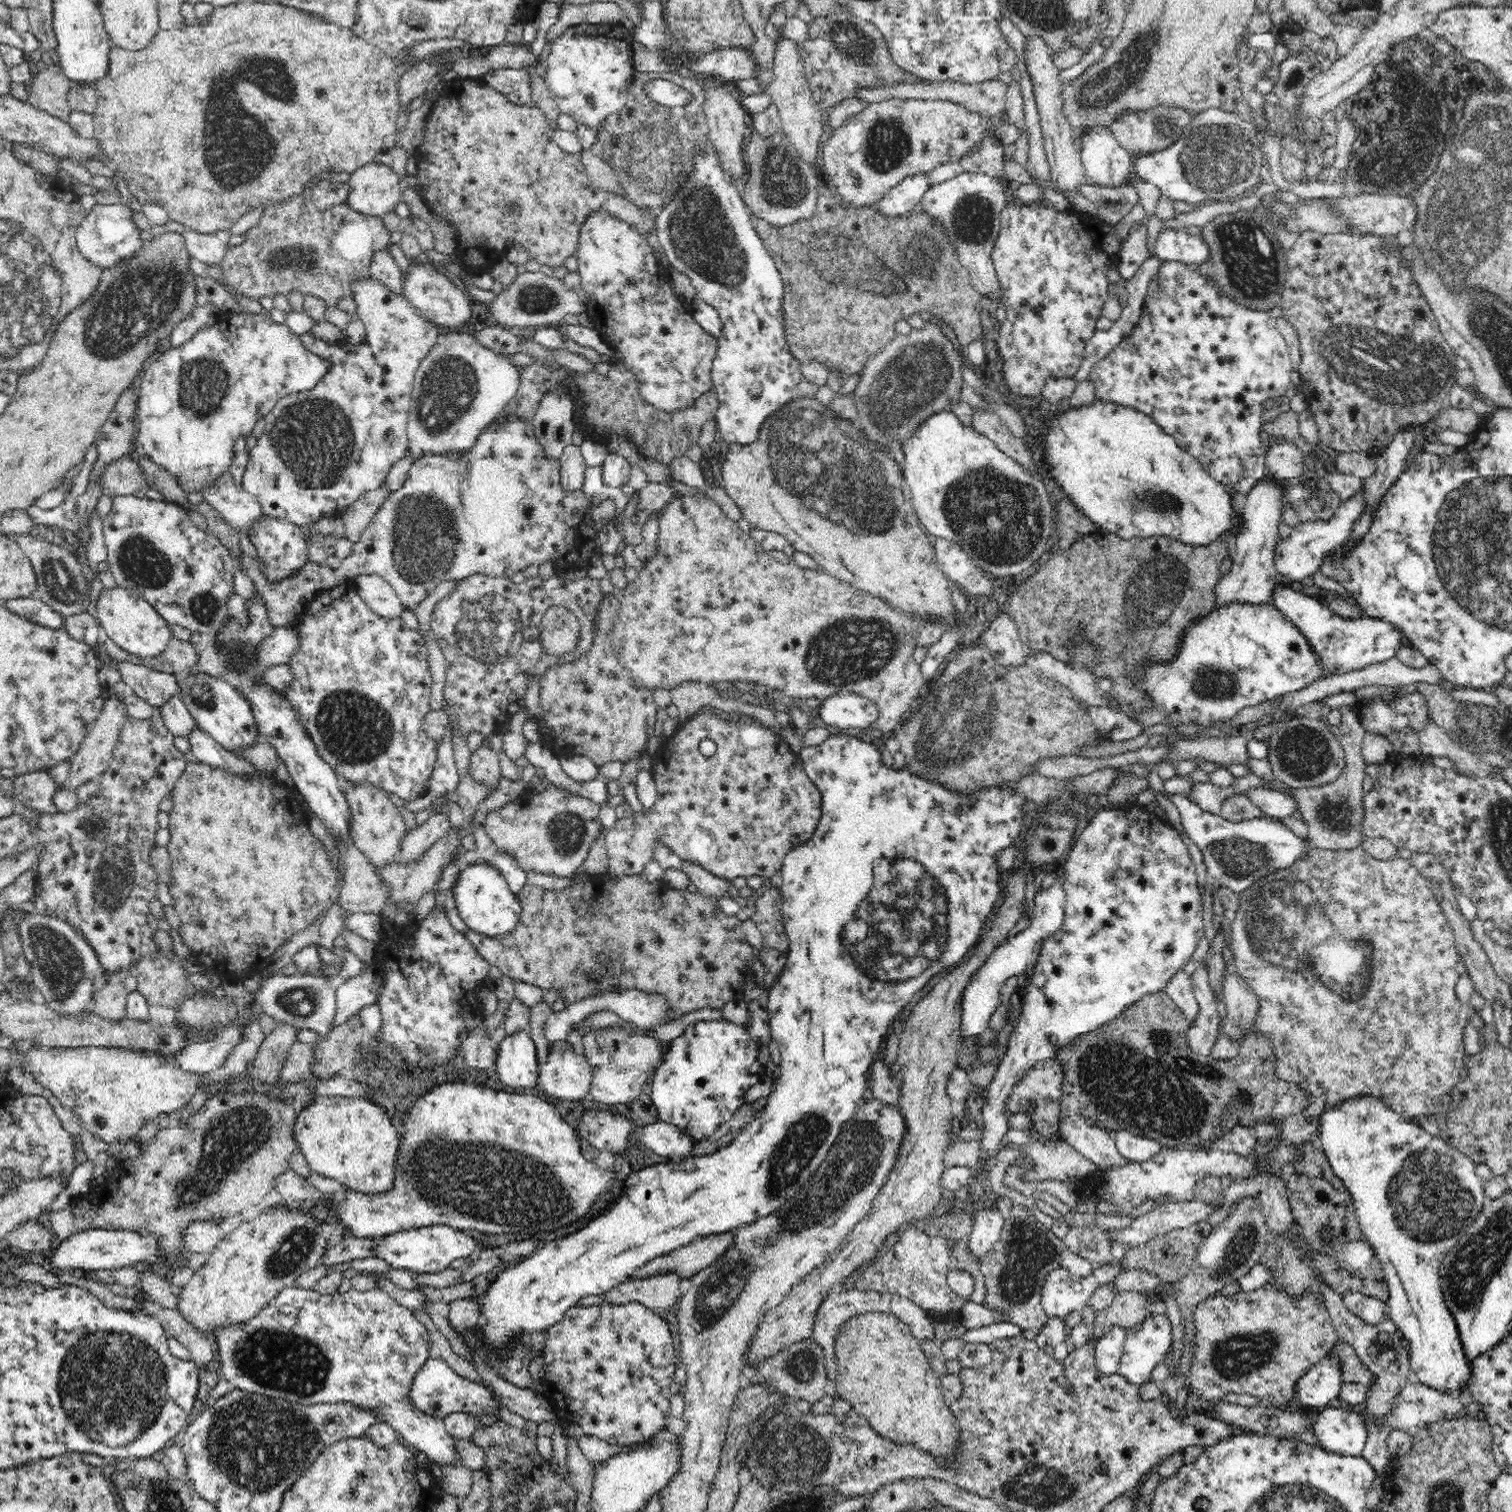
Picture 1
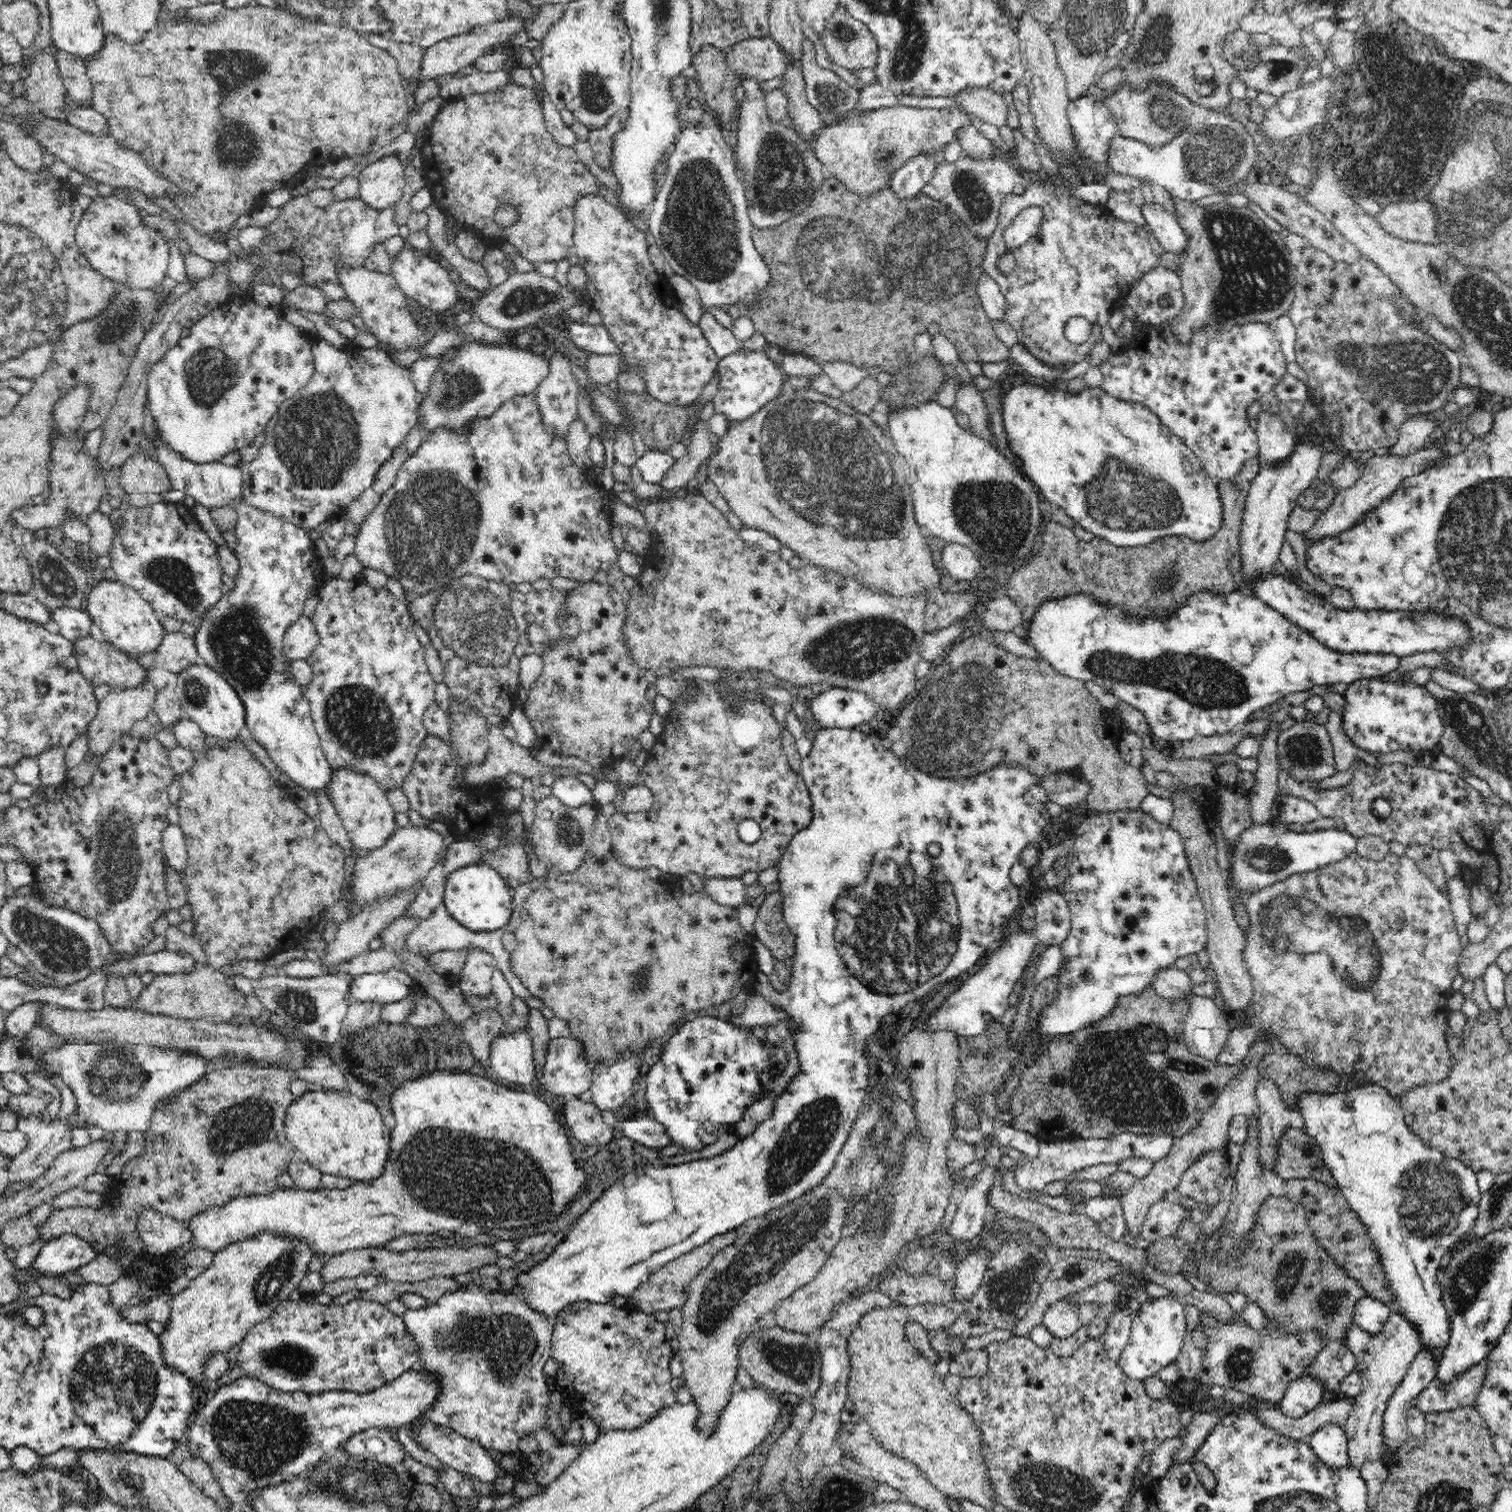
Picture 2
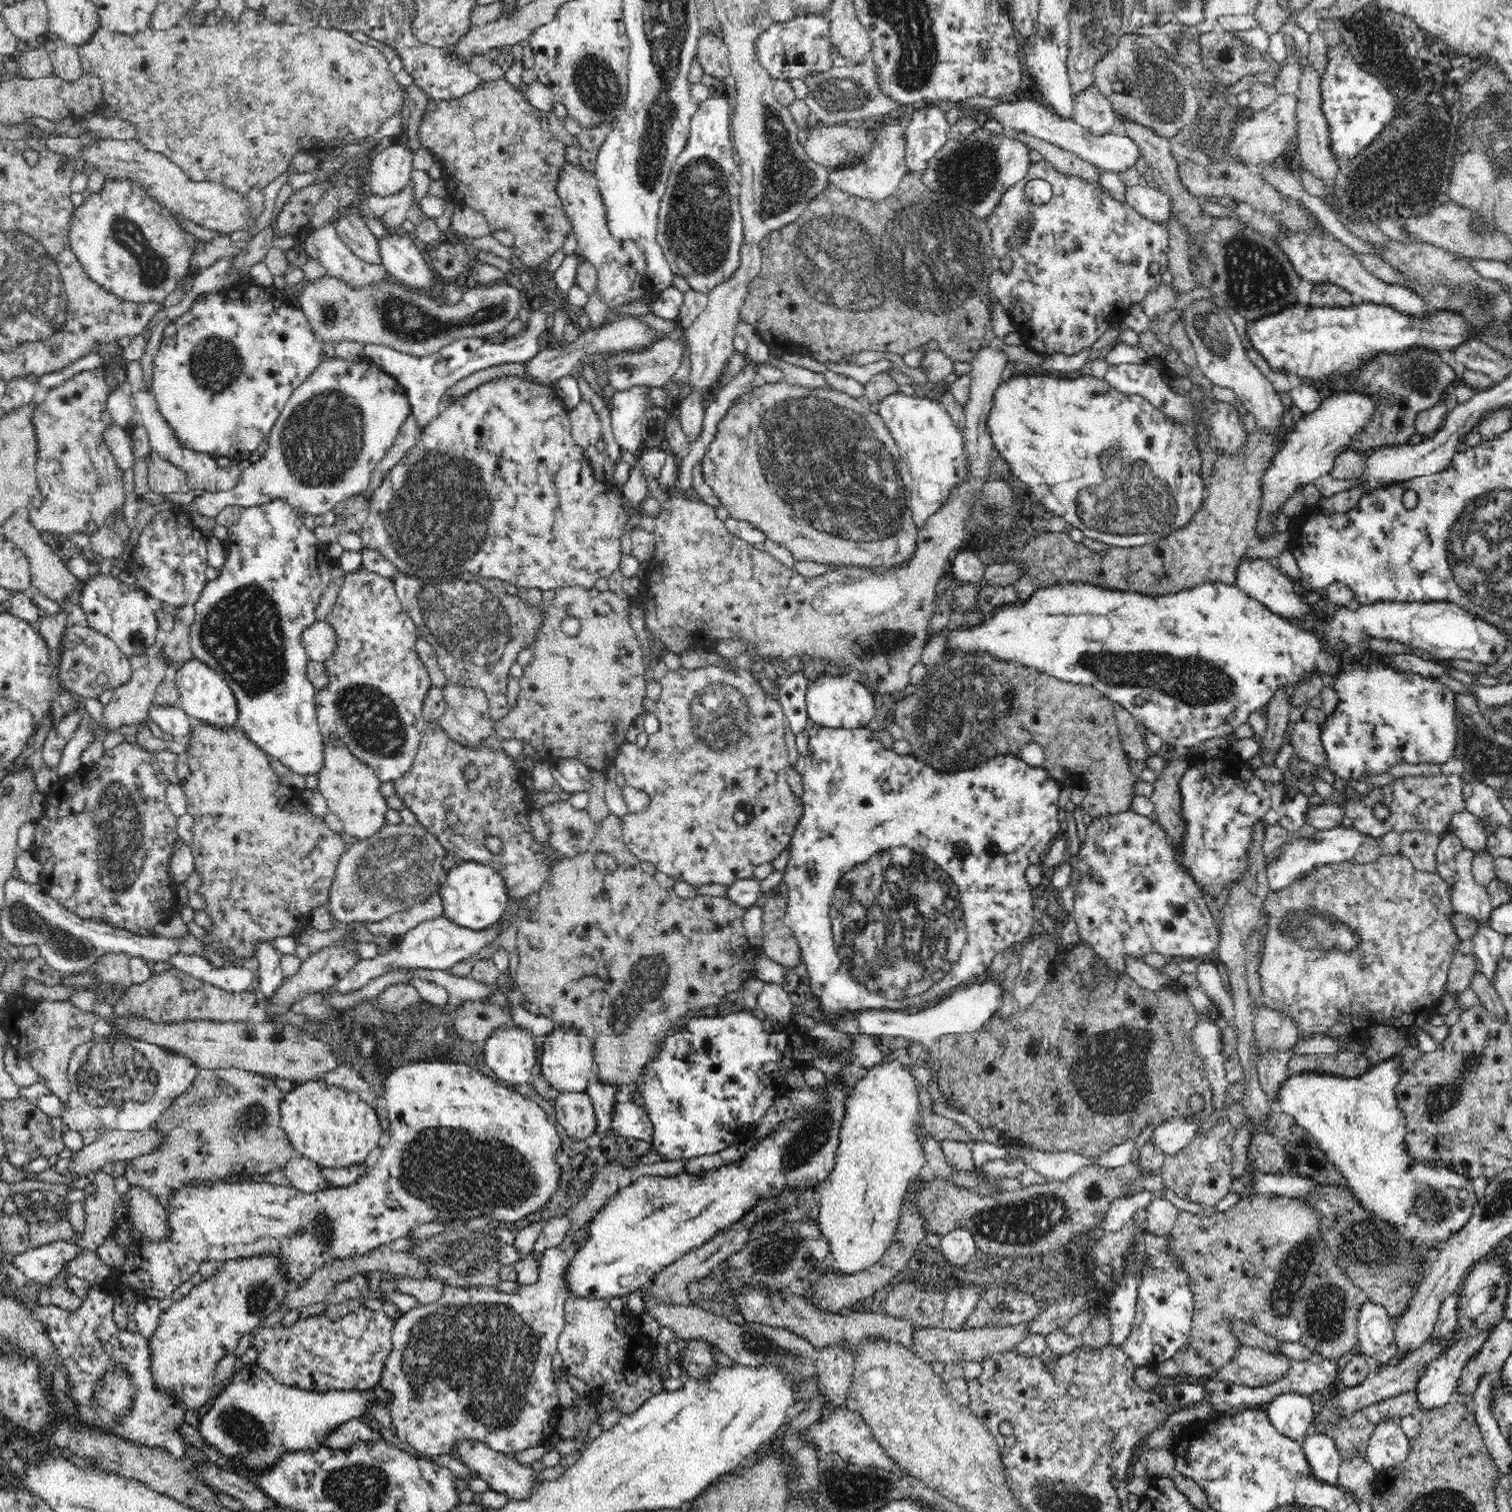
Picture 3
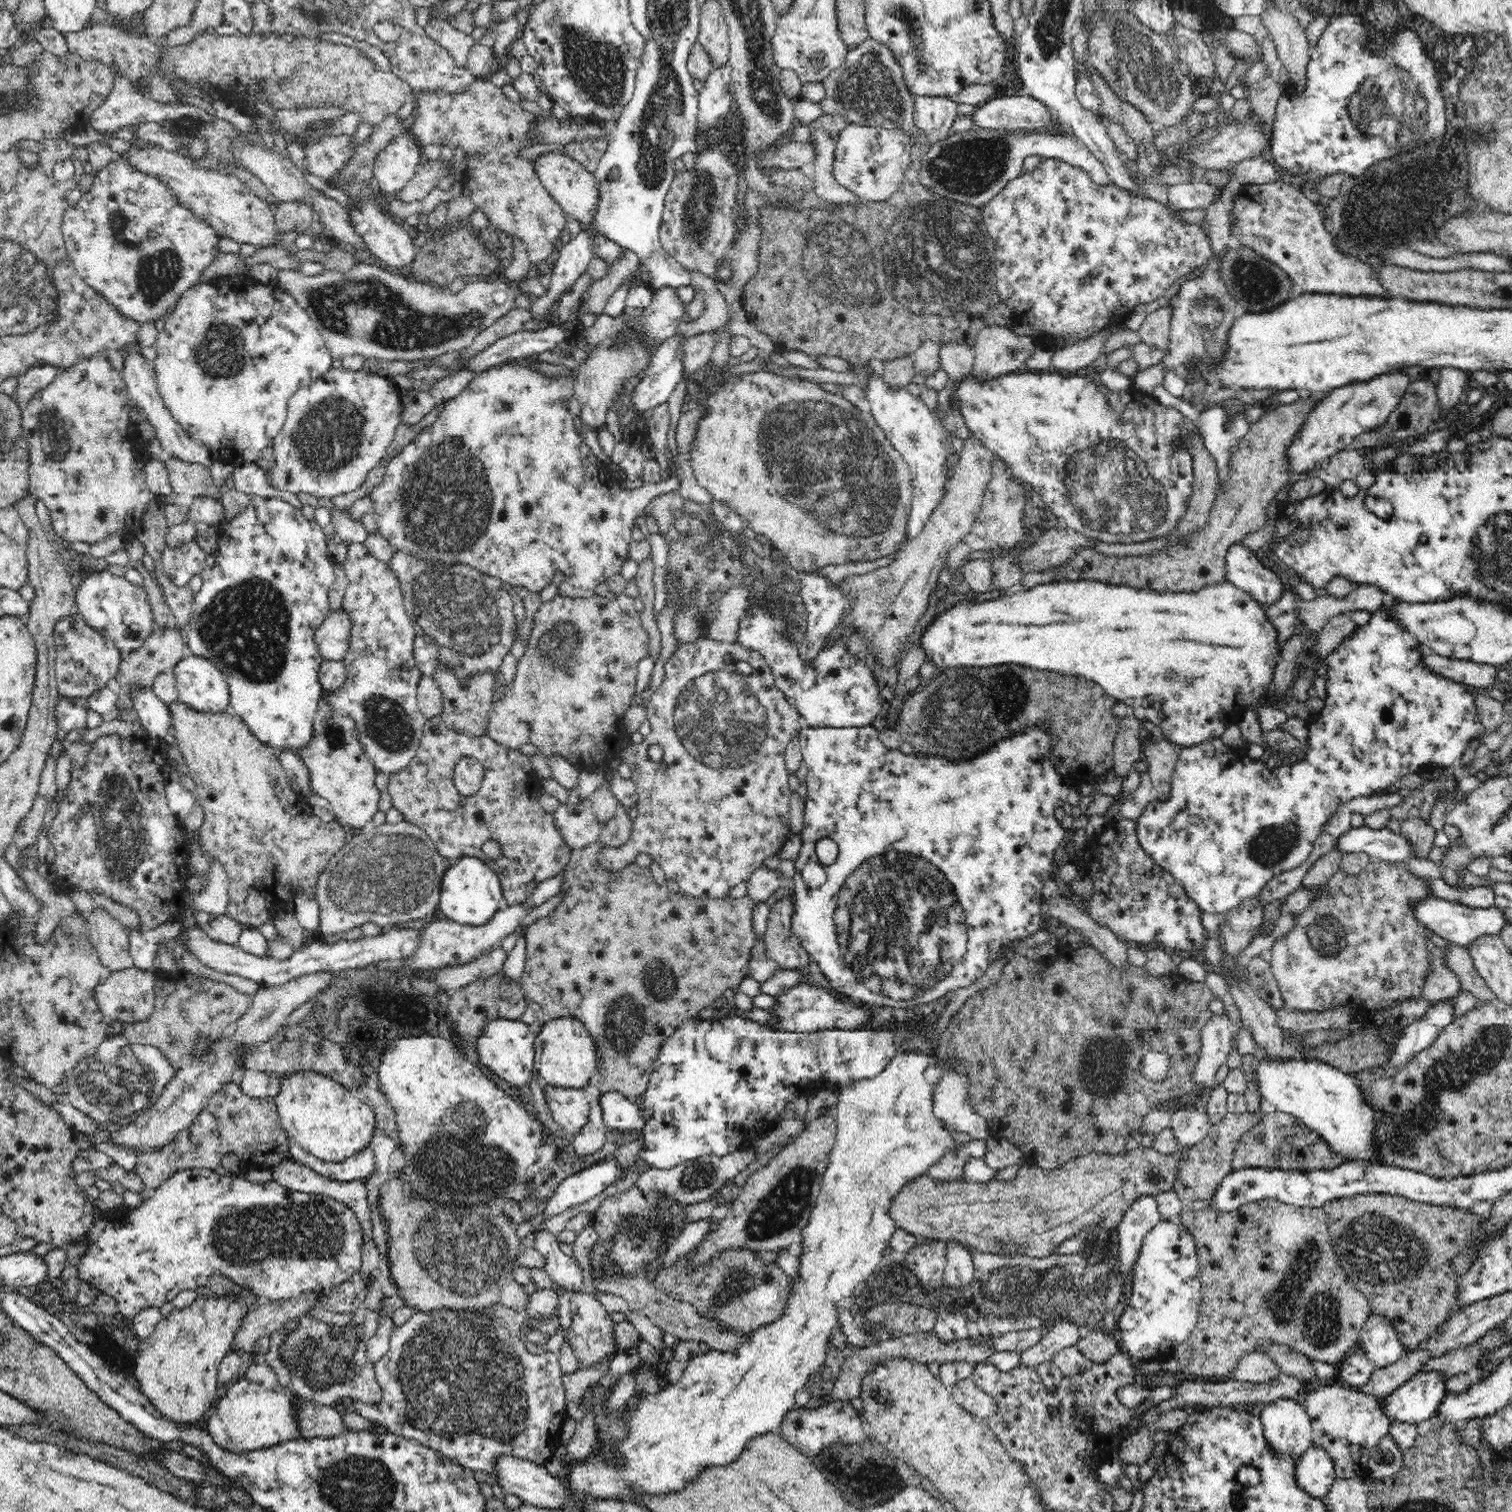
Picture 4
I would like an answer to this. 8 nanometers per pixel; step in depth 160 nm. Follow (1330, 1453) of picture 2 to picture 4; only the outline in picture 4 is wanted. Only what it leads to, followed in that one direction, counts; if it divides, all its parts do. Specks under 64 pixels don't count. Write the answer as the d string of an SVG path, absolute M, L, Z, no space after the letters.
M1313 1443L1298 1457L1297 1470L1298 1485L1323 1498L1338 1478L1330 1453L1323 1446Z

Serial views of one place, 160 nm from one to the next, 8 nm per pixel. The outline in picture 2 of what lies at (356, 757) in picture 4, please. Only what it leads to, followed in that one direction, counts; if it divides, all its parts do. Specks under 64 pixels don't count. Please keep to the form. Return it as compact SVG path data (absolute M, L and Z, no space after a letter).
M346 769L335 770L332 775L331 788L330 801L342 819L351 841L361 854L375 852L376 849L382 848L400 828L394 819L396 811L390 805L387 794L372 777L348 772Z

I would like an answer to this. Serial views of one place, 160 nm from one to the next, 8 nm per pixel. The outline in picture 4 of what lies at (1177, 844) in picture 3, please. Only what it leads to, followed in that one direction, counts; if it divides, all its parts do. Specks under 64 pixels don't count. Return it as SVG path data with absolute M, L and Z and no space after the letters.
M1150 739L1145 746L1145 757L1149 762L1147 772L1154 790L1154 801L1168 802L1171 796L1173 774L1181 747L1168 741Z

